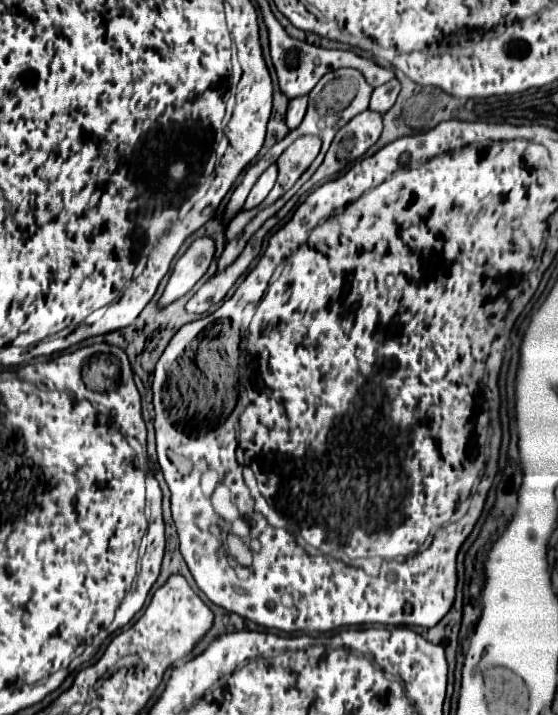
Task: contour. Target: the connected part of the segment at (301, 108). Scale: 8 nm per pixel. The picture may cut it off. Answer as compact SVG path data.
M307 95L289 101L289 109L287 109L287 115L285 115L285 123L287 123L289 131L293 131L293 129L299 127L299 123L303 121L305 109L307 109Z

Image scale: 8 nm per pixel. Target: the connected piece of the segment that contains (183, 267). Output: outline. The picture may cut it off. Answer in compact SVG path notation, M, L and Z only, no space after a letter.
M209 237L197 239L175 263L173 273L167 281L167 287L161 295L161 299L157 301L157 309L165 309L167 305L171 305L179 297L183 297L207 271L209 263L213 259L213 253L215 253L215 247Z

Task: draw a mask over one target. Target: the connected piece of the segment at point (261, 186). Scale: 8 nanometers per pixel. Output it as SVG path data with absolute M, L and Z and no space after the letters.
M271 165L259 179L257 183L253 185L243 209L253 209L259 205L259 201L263 201L267 197L267 193L271 191L271 187L275 185L275 179L277 179L277 165Z

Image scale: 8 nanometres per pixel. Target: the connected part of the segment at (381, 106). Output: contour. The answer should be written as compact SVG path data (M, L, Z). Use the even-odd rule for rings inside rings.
M391 79L383 87L373 89L371 101L369 101L369 109L383 115L383 113L387 113L393 107L397 95L399 95L399 81L397 79Z

